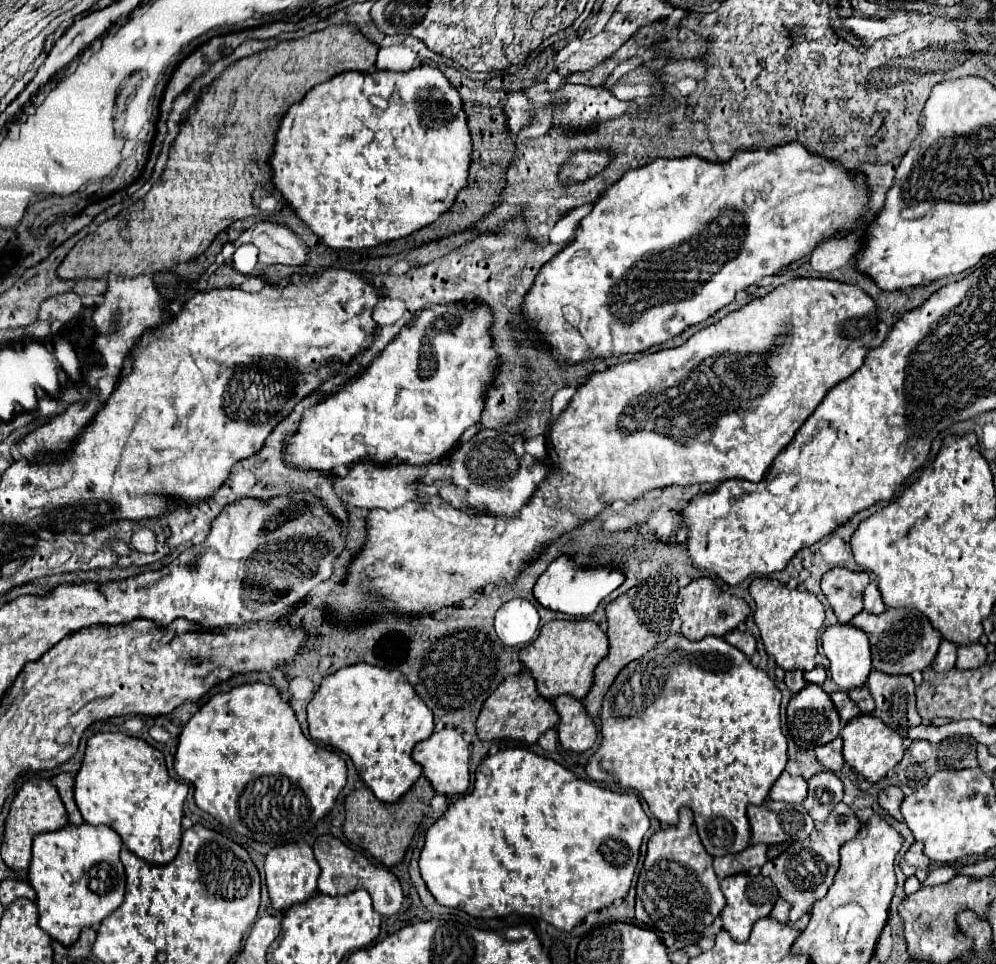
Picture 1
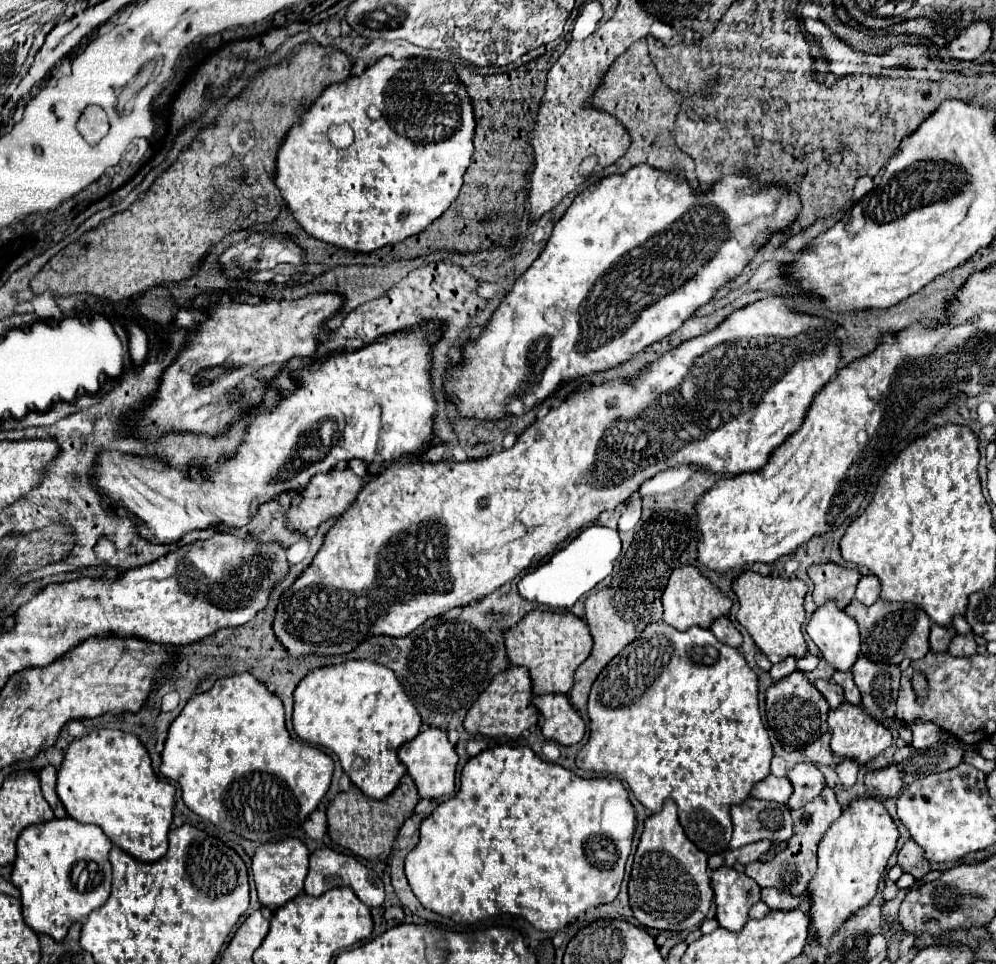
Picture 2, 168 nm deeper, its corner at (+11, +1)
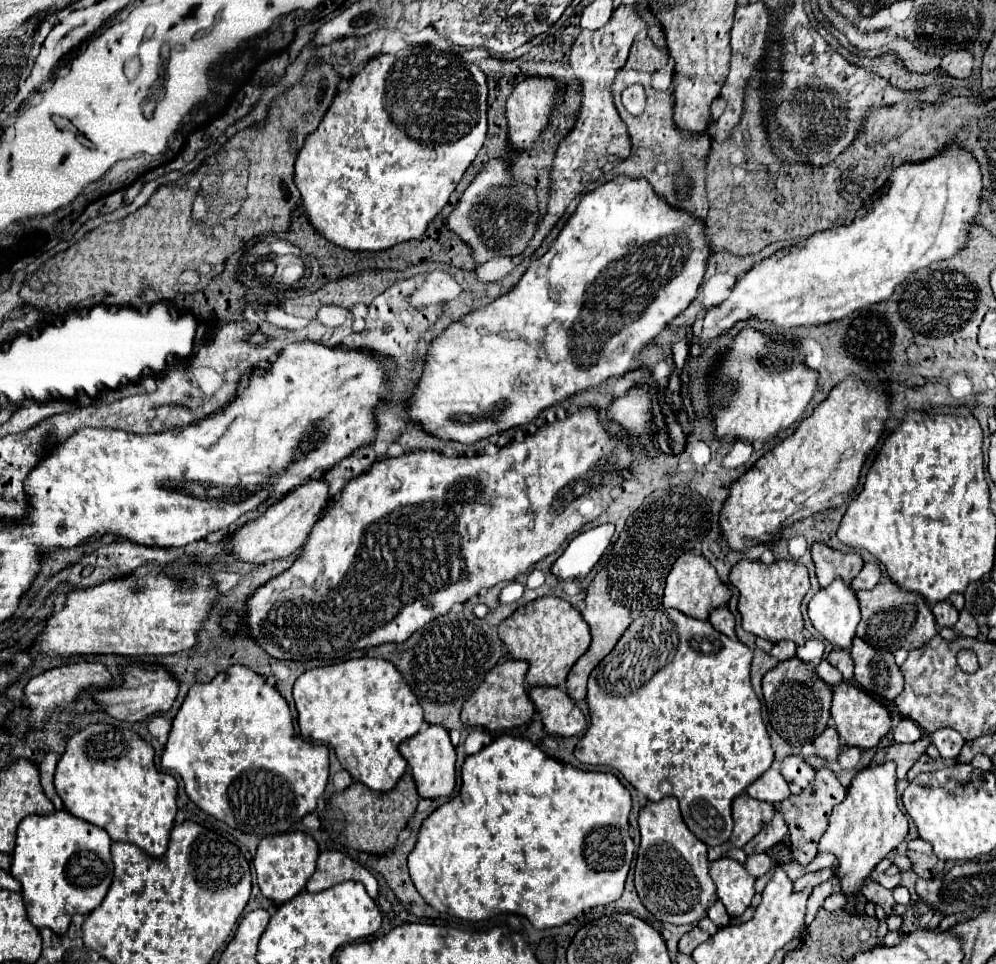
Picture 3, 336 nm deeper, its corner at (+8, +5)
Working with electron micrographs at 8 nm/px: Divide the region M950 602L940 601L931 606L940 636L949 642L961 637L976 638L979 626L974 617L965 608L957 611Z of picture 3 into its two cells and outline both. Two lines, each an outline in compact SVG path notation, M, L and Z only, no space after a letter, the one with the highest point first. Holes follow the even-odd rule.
M949 600L940 601L931 606L932 614L939 628L951 628L957 625L959 611L950 602Z
M964 608L959 611L957 625L951 628L939 628L939 634L944 640L952 642L961 637L976 638L979 633L978 628L974 617Z

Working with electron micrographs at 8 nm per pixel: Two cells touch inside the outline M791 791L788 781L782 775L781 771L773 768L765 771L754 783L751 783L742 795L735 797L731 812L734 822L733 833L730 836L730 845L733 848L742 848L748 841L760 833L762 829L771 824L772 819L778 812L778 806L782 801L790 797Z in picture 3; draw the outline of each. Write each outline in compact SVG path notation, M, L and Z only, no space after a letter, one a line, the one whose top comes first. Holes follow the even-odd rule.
M773 768L765 771L762 776L746 788L745 792L750 797L773 803L777 807L791 795L788 781L786 781L781 771Z
M744 792L735 797L731 812L734 828L730 836L730 845L733 848L742 848L757 833L771 824L778 812L778 807L767 801L759 801Z

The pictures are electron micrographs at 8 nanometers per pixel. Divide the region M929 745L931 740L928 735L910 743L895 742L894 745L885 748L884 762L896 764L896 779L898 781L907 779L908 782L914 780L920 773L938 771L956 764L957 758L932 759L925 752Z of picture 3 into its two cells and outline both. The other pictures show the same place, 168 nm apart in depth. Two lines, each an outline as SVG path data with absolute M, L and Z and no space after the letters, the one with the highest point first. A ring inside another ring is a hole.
M928 735L910 743L895 742L894 745L885 748L884 762L896 764L896 779L902 781L907 779L908 770L913 767L915 761L922 756L929 745L931 740Z
M924 752L917 761L915 761L913 767L908 770L907 780L912 781L920 775L920 773L938 771L945 769L945 767L953 767L957 762L957 758L944 758L938 757L938 759L932 759L927 752Z

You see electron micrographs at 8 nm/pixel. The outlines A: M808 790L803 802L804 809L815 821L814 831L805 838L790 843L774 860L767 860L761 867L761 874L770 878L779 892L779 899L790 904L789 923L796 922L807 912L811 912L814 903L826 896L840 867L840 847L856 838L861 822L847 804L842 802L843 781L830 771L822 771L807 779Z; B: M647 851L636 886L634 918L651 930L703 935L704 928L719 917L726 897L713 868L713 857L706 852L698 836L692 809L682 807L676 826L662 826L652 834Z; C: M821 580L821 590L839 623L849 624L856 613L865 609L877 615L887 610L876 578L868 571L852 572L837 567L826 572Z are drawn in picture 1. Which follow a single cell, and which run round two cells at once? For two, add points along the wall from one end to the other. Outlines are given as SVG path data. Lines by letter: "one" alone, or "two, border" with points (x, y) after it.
A: two, border (841, 801), (825, 818), (821, 821), (815, 821)
B: one
C: two, border (872, 578), (863, 590), (862, 604), (864, 609)

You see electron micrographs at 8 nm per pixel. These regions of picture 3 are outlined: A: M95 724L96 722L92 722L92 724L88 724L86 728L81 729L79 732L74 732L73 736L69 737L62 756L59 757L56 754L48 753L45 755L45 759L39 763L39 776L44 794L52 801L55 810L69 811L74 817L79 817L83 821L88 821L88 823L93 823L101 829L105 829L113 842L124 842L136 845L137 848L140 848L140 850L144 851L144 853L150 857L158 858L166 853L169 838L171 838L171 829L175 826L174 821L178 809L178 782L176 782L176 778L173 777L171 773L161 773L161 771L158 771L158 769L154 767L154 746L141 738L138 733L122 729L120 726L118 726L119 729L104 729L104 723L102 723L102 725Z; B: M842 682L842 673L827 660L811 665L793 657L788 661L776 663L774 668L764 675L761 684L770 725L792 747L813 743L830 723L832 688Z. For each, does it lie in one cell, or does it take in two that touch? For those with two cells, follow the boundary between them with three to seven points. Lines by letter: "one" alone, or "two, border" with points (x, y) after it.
A: two, border (60, 757), (54, 771), (53, 786), (65, 809)
B: two, border (814, 665), (817, 676), (831, 688)

